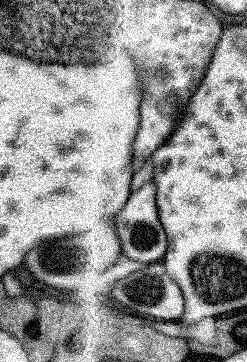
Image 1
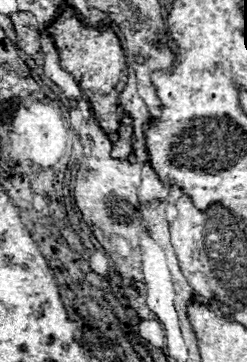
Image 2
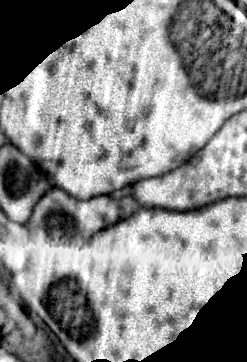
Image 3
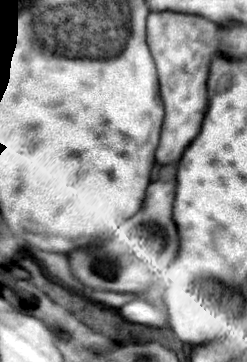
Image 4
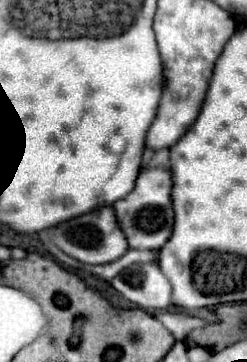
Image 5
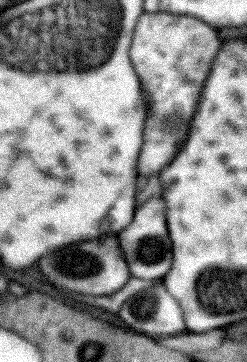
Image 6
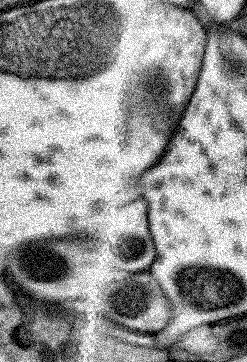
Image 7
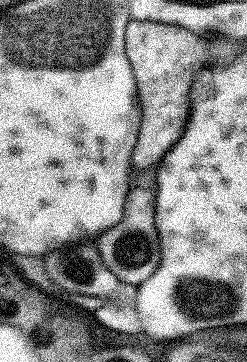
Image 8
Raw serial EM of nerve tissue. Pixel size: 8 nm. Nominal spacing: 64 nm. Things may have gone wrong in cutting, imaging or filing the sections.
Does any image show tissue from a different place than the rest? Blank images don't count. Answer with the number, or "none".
2

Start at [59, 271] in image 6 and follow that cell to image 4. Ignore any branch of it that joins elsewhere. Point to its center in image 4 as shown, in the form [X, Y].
[105, 266]

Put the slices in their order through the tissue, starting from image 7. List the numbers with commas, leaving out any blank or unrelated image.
7, 1, 6, 5, 3, 8, 4

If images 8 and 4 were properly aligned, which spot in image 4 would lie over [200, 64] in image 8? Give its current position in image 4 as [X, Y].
[219, 54]

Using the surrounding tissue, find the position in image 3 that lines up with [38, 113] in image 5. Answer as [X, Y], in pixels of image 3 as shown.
[99, 70]

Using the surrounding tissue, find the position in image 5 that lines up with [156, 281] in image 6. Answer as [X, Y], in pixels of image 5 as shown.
[152, 251]

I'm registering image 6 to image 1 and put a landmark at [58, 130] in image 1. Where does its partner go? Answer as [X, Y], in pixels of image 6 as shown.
[53, 138]

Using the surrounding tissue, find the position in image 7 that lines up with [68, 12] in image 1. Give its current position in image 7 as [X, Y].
[57, 29]

